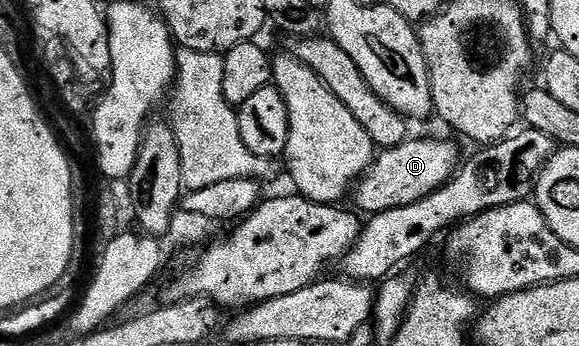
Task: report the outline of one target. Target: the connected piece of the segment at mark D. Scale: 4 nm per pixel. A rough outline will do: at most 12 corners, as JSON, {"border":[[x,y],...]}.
{"border":[[456,143],[385,147],[353,205],[373,216],[416,204],[454,177]]}

